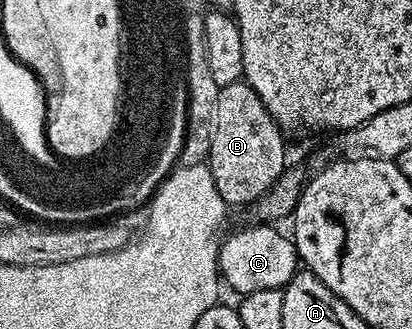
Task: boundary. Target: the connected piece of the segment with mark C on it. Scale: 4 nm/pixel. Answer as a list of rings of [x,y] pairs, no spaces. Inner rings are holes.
[[[251,225],[219,244],[219,273],[224,284],[239,291],[240,296],[257,293],[261,289],[280,290],[300,270],[301,260],[295,251],[295,241],[290,234],[282,235],[275,225]]]

